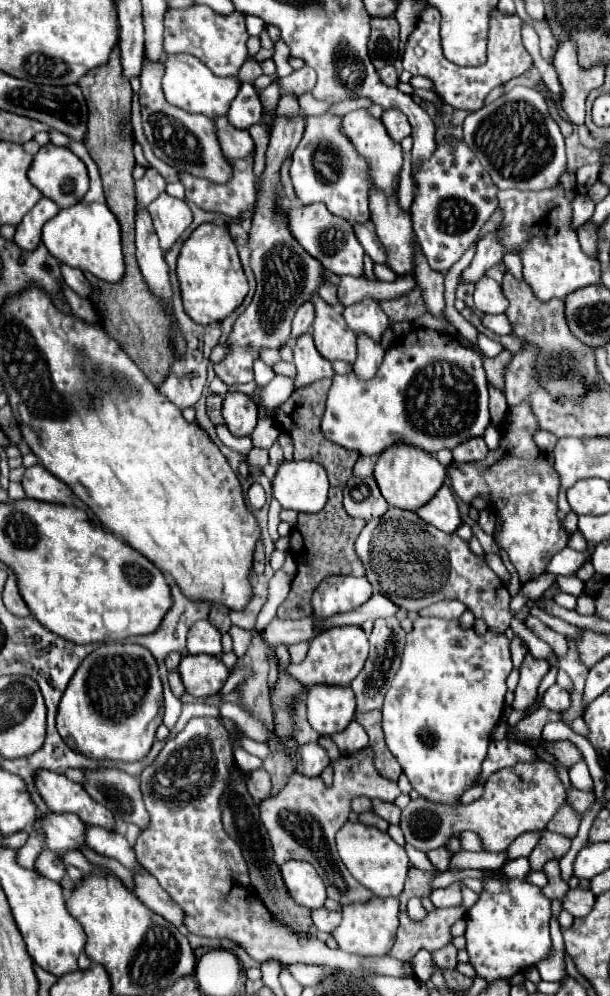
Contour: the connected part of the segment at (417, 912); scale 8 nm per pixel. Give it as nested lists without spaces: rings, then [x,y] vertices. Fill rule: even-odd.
[[[413,897],[408,901],[407,913],[412,920],[423,920],[427,915],[426,909],[423,907],[419,897]]]

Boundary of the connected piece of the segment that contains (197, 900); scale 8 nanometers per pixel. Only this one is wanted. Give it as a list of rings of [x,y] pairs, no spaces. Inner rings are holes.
[[[193,718],[181,732],[165,740],[159,756],[141,772],[141,794],[149,824],[139,832],[133,850],[137,862],[153,874],[183,908],[185,928],[201,938],[227,938],[259,962],[303,962],[345,968],[349,972],[375,970],[385,976],[407,978],[413,970],[411,964],[403,964],[391,956],[361,958],[343,950],[331,950],[317,938],[301,944],[301,940],[287,928],[281,928],[267,906],[253,896],[255,892],[241,848],[221,826],[219,802],[229,786],[231,770],[235,768],[233,748],[219,718]]]

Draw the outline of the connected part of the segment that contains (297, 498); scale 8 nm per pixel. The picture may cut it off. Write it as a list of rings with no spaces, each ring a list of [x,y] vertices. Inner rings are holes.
[[[301,460],[301,462],[283,462],[275,472],[273,480],[273,498],[285,510],[293,512],[319,512],[327,502],[329,480],[325,468],[317,462]]]

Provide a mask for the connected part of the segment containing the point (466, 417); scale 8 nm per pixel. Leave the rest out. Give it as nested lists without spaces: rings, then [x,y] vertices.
[[[419,328],[416,336],[411,334],[405,343],[395,340],[371,380],[359,380],[355,372],[333,376],[327,408],[321,420],[321,432],[327,440],[343,448],[357,450],[361,456],[375,456],[395,442],[409,442],[433,454],[441,448],[455,448],[473,436],[483,436],[491,420],[487,400],[487,378],[477,352],[465,348],[455,336]]]

